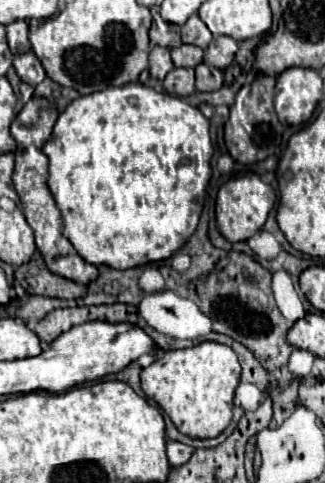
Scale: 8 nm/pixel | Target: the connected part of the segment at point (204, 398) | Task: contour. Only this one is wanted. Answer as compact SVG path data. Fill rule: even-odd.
M202 342L186 350L168 350L140 374L144 394L154 400L190 438L216 438L232 420L234 390L240 382L240 364L232 348Z

